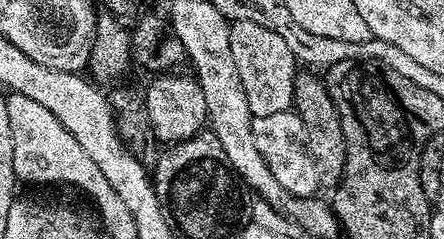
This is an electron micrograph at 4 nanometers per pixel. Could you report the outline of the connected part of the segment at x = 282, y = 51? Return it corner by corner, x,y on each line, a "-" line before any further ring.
236,20
231,26
231,54
235,56
235,65
253,116
267,117
267,113
283,113
293,107
299,64
291,53
291,45
287,45
279,33
270,27
255,25
255,21

